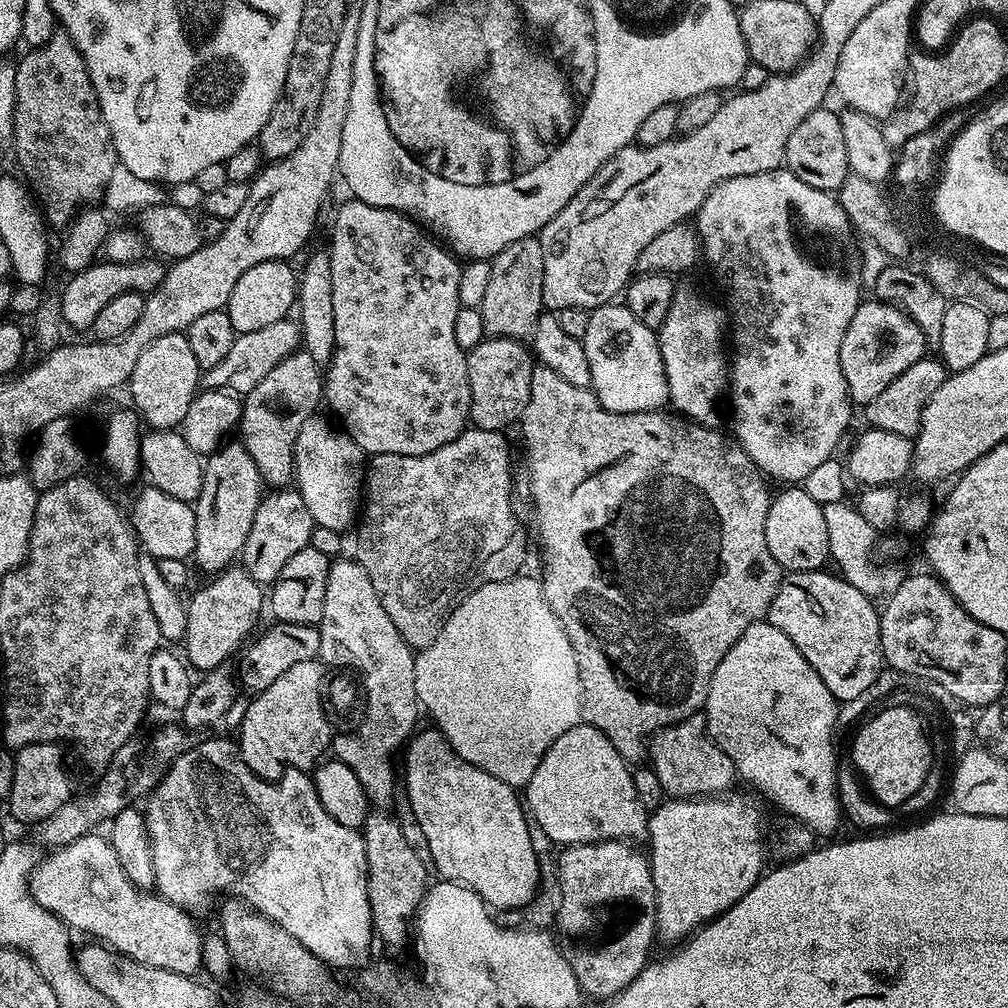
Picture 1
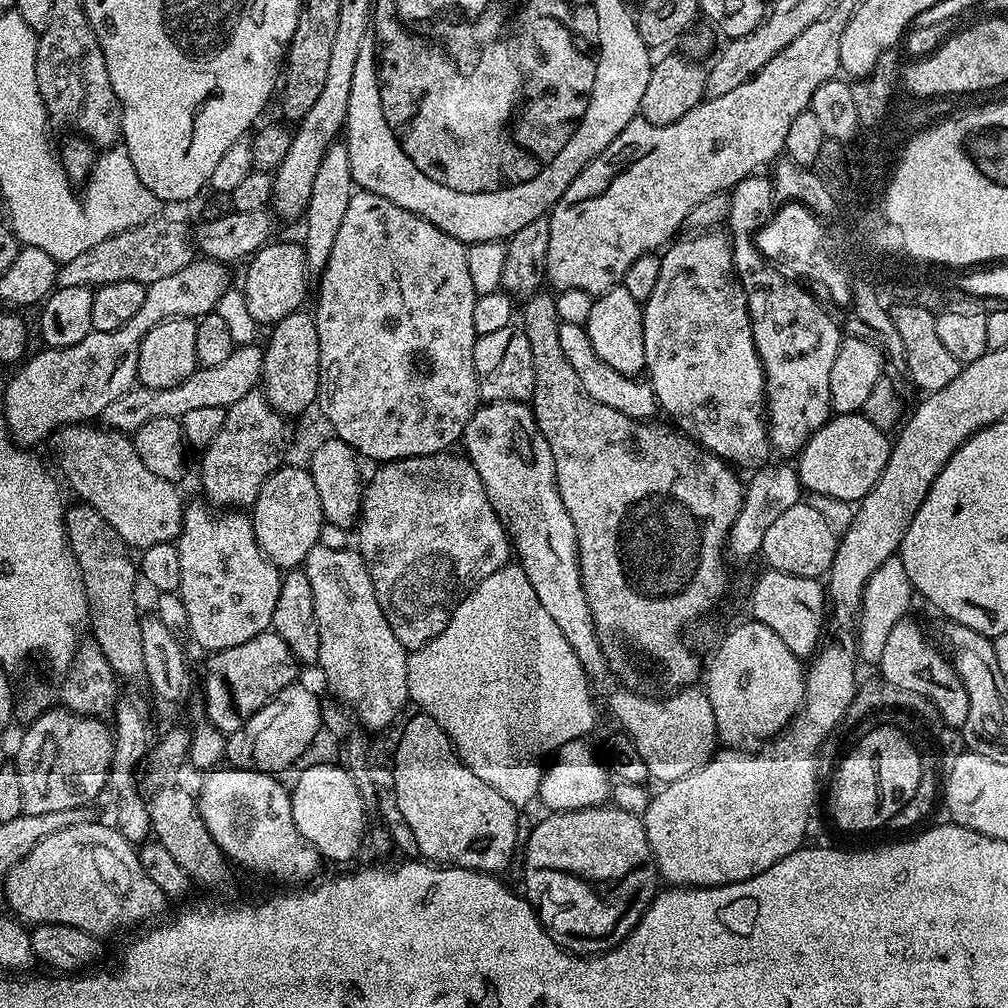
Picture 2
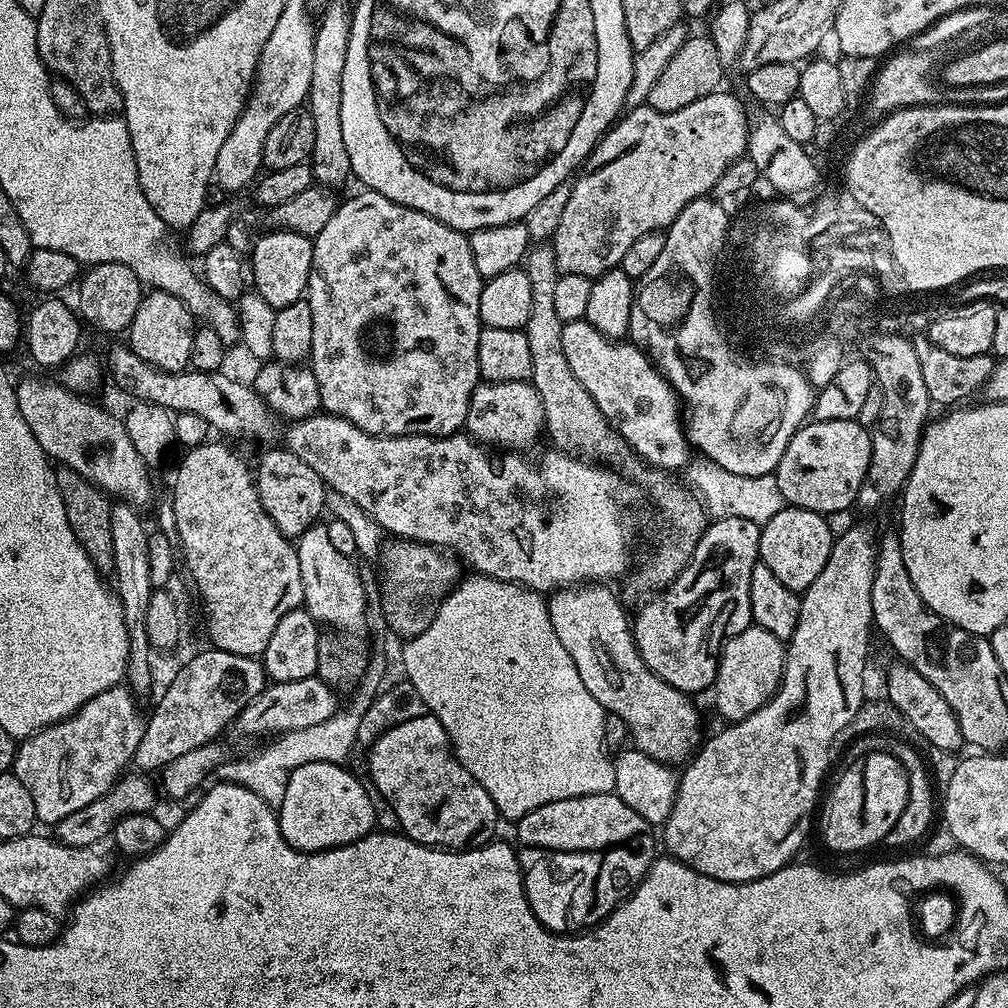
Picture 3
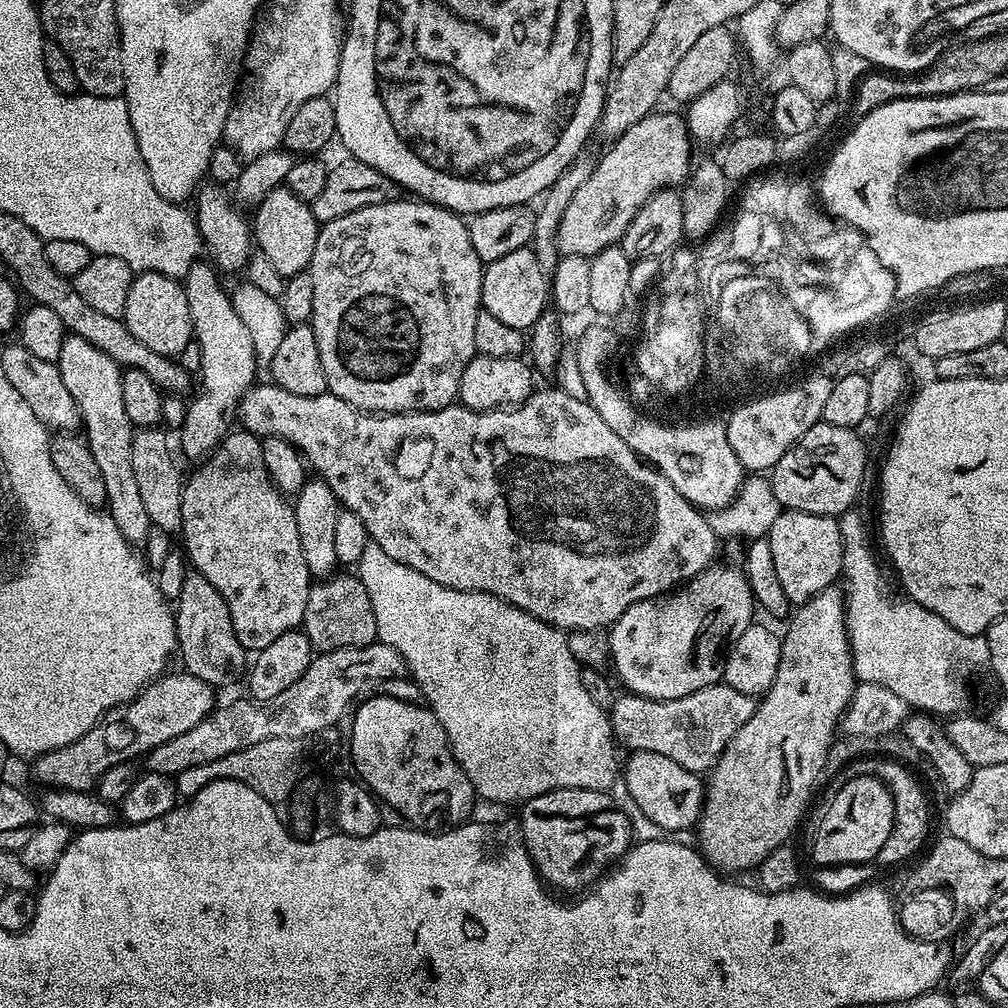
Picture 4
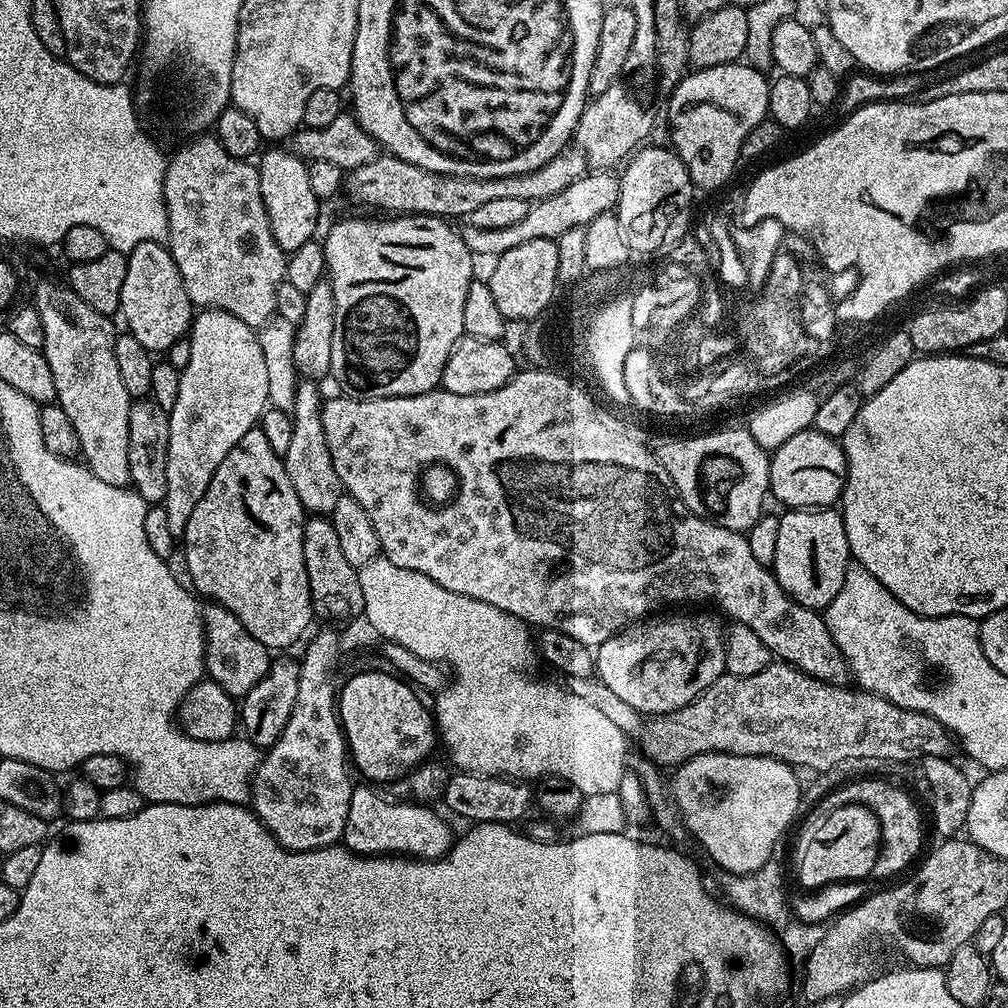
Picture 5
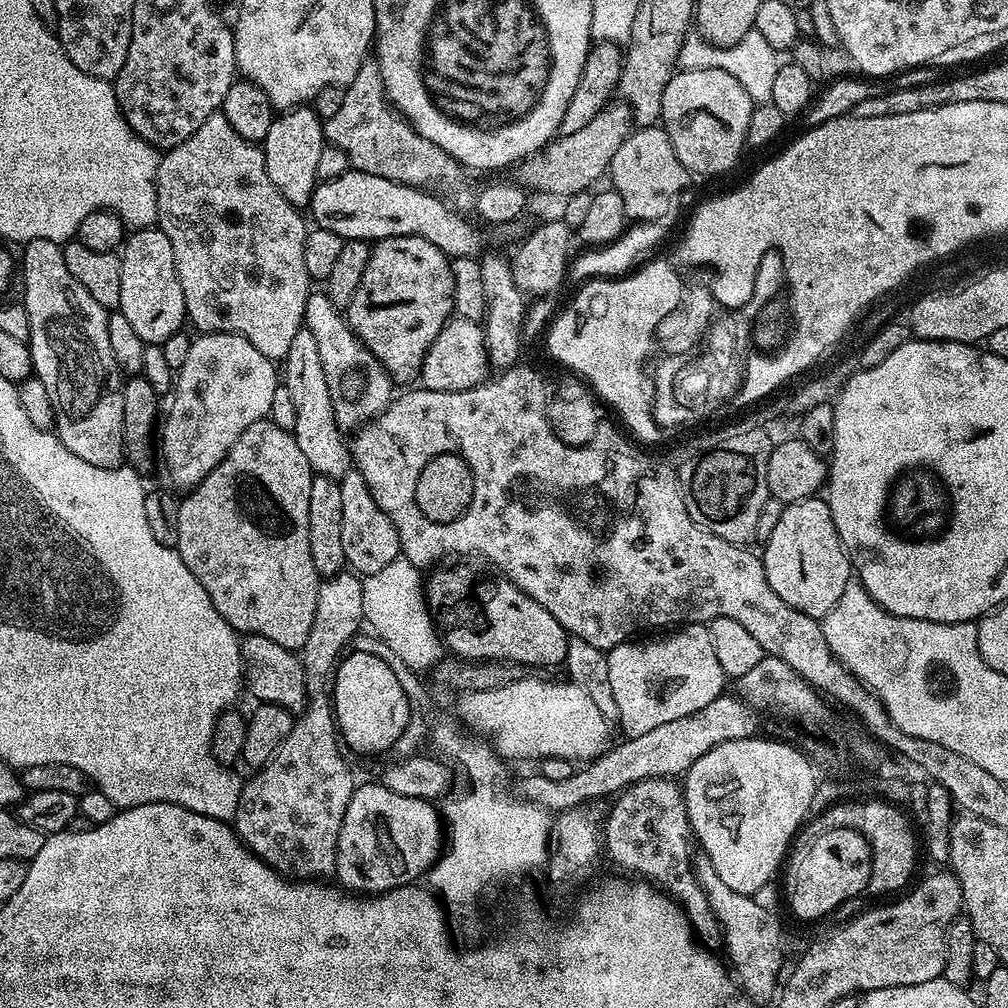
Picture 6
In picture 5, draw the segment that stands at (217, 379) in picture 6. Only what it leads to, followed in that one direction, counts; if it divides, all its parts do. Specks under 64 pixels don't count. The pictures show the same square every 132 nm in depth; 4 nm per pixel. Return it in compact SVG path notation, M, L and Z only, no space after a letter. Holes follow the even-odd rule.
M206 308L193 315L190 362L181 371L178 398L168 413L170 442L166 458L166 498L162 507L166 510L166 519L170 521L172 536L183 537L186 522L190 522L190 514L194 514L198 502L202 502L202 494L206 494L214 478L214 470L218 470L218 466L222 466L222 458L226 458L226 454L242 442L242 434L259 425L261 416L269 407L269 375L257 333L257 329L246 326L242 318L234 318L234 314L226 314L217 308Z

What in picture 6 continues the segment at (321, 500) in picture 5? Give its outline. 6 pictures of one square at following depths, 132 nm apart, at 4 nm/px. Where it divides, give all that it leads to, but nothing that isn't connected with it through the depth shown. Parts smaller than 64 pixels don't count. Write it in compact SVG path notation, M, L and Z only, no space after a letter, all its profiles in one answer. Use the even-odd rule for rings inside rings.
M305 326L300 327L298 334L294 334L290 341L290 350L283 358L282 384L294 397L294 406L298 406L298 422L294 422L294 435L302 454L306 454L306 462L310 462L313 473L317 476L339 478L353 471L352 449L335 418L325 371L322 370L321 355L318 354L317 339Z

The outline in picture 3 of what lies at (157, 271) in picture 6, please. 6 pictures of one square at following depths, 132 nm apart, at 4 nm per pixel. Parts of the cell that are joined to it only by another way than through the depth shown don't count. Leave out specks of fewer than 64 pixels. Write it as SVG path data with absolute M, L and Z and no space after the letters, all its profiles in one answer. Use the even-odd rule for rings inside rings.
M152 290L138 306L138 314L134 314L134 322L126 333L126 343L142 362L162 372L183 372L190 365L190 346L195 333L194 317L185 304L170 294Z

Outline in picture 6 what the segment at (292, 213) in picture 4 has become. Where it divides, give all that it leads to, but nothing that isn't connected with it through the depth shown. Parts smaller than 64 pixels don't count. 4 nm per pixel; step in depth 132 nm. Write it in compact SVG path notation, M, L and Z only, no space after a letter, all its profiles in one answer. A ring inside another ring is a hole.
M301 106L298 108L289 108L281 111L272 121L272 125L266 132L262 141L264 157L266 158L266 174L270 174L270 182L282 190L282 196L295 208L304 210L312 203L312 195L317 186L318 158L322 154L325 146L324 139L324 121L316 113L315 107Z

